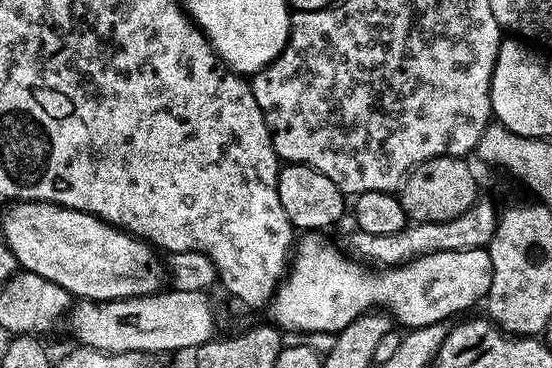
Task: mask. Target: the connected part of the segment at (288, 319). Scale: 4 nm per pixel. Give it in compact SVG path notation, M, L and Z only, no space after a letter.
M303 235L293 249L288 275L268 305L269 319L279 329L336 334L357 316L381 310L409 330L449 321L449 316L468 311L477 300L478 303L485 301L490 293L492 258L485 247L426 253L405 264L375 270L361 259L342 253L324 237Z

